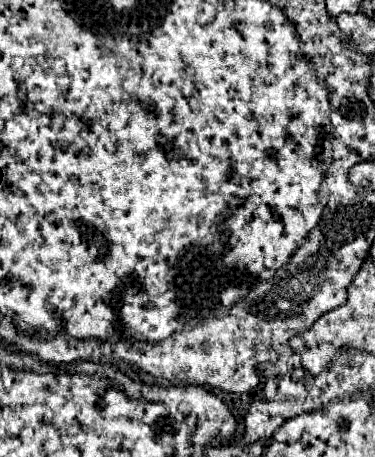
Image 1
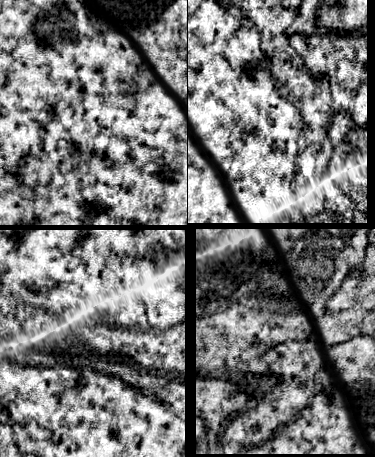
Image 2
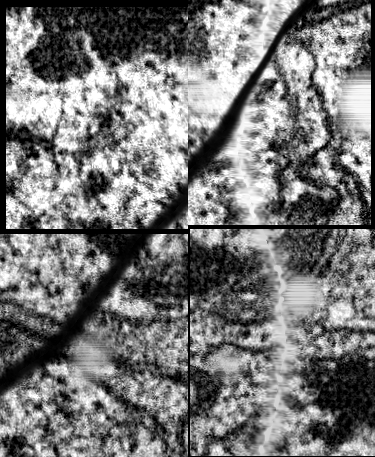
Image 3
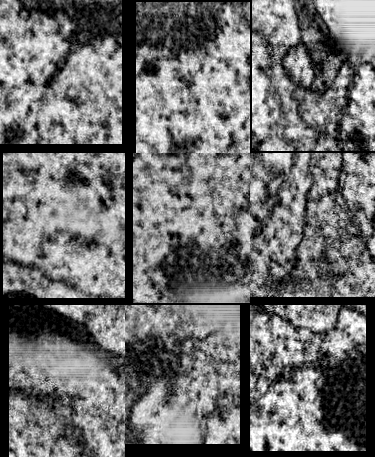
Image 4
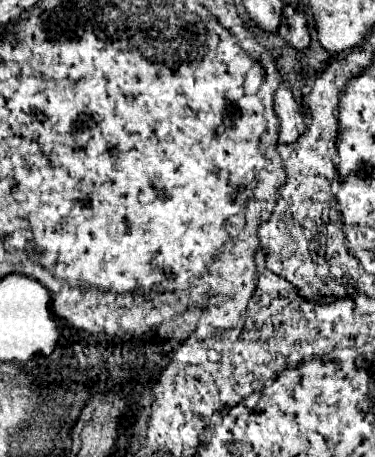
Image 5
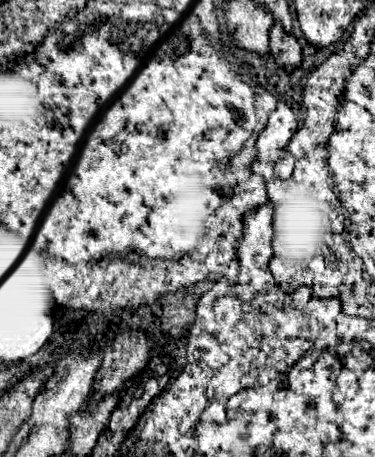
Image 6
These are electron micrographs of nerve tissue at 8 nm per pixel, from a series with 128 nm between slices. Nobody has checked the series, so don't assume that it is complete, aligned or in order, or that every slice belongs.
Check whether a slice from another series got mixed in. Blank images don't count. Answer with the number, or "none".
none

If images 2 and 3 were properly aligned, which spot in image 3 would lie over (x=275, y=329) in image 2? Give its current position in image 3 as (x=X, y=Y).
(x=241, y=339)

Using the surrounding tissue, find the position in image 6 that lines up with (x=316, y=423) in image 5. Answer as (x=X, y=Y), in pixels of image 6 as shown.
(x=313, y=421)

